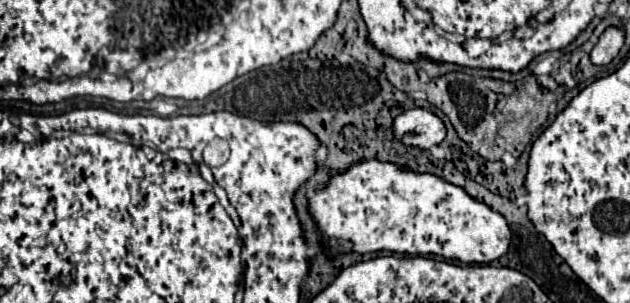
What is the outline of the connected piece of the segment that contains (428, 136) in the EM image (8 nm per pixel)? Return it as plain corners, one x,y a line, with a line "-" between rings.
410,109
394,119
394,137
408,147
430,149
446,137
446,127
440,117
428,109

